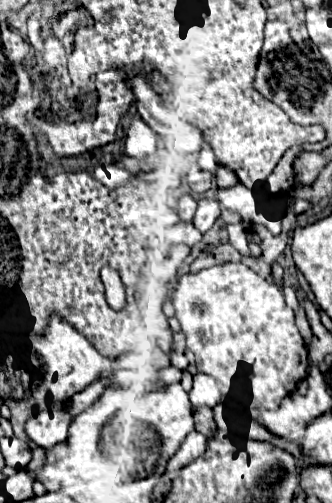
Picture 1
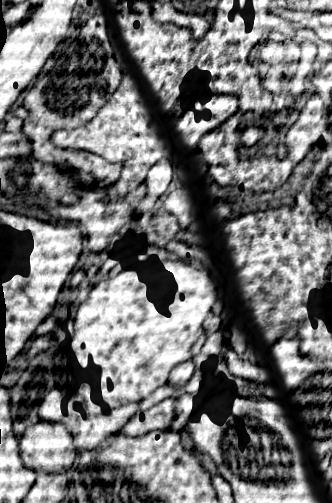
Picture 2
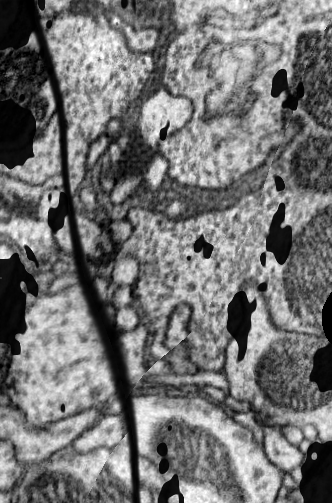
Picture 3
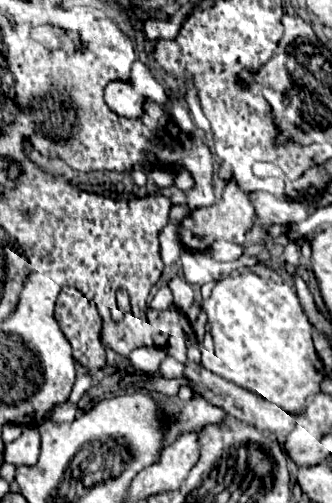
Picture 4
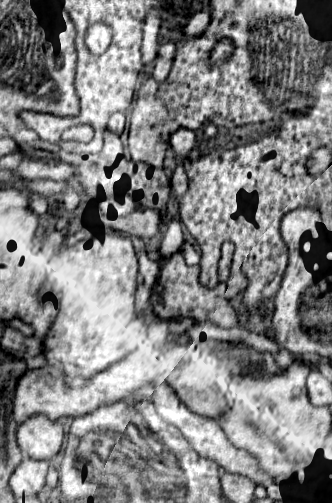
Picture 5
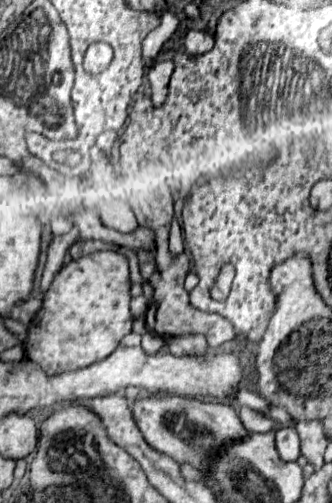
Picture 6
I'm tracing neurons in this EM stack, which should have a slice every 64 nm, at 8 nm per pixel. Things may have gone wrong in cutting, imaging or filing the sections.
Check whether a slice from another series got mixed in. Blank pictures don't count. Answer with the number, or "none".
none

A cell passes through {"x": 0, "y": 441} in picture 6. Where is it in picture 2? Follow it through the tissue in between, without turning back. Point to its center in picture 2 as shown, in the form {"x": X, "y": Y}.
{"x": 46, "y": 449}

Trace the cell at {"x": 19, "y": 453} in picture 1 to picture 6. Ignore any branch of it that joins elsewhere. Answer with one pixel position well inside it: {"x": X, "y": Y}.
{"x": 287, "y": 439}

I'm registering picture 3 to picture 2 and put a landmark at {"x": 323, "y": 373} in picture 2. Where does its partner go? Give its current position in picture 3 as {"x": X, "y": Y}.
{"x": 287, "y": 347}

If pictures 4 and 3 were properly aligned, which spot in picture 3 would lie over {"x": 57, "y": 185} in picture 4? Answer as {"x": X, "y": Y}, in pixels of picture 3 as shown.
{"x": 244, "y": 203}

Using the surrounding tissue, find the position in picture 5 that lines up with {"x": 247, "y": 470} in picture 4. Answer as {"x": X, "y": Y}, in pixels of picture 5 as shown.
{"x": 101, "y": 454}

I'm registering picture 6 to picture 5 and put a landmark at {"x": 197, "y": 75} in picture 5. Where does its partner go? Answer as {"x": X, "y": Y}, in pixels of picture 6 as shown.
{"x": 193, "y": 102}

